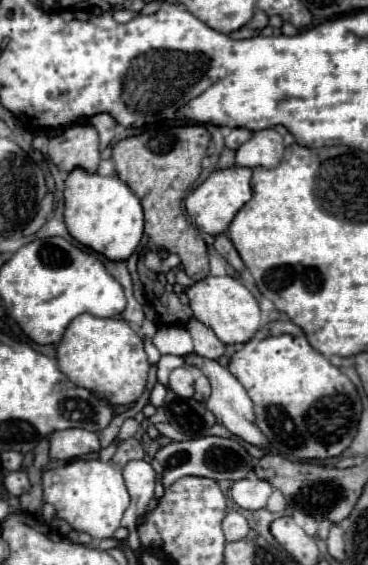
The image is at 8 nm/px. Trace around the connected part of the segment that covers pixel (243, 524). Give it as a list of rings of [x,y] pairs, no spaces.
[[[229,511],[229,513],[225,515],[223,525],[225,525],[225,537],[227,537],[227,541],[239,541],[239,539],[243,539],[243,537],[247,535],[247,531],[249,531],[247,519],[245,519],[241,513],[237,513],[237,511]]]

